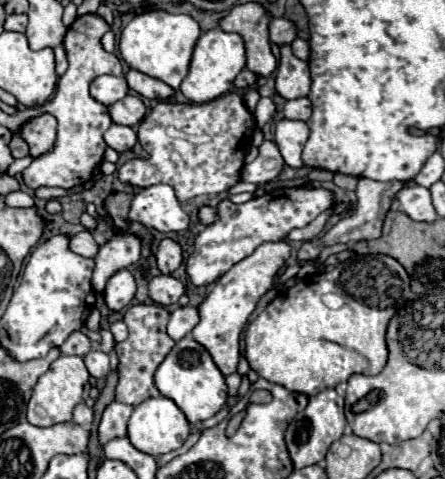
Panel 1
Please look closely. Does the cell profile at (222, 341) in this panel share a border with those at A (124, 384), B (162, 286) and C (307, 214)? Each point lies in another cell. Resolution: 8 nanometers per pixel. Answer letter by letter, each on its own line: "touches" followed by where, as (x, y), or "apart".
A: apart
B: apart
C: touches (246, 256)

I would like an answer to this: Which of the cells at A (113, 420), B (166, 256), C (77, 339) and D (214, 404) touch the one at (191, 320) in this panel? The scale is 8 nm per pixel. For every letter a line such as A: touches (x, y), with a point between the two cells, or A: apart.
A: apart
B: apart
C: apart
D: touches (183, 337)

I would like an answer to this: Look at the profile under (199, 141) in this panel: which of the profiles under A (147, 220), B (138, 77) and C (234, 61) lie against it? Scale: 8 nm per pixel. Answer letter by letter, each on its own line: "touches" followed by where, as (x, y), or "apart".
A: touches (168, 185)
B: touches (161, 99)
C: touches (212, 99)

